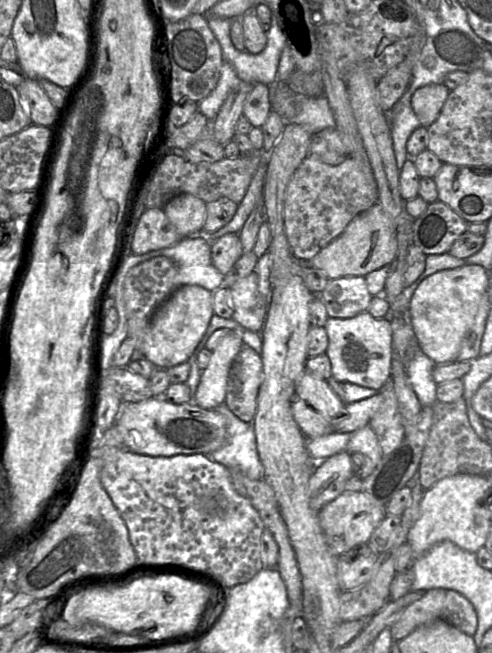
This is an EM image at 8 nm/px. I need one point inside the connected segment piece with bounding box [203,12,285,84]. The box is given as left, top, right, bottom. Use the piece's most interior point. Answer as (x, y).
(251, 68)

